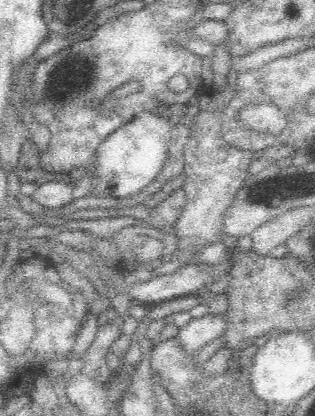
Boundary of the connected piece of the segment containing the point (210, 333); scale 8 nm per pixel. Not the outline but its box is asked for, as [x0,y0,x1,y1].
[177,313,227,355]

